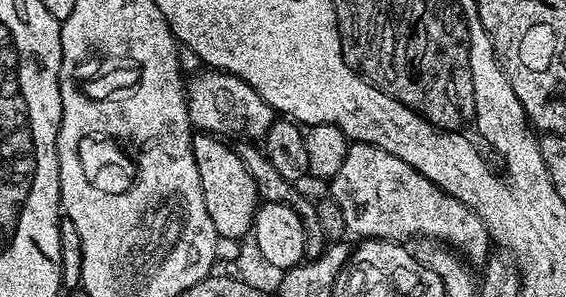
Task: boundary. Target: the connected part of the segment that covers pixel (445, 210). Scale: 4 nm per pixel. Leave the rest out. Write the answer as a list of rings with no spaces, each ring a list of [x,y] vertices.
[[[352,142],[341,169],[337,169],[329,181],[329,187],[330,198],[340,206],[351,235],[392,241],[418,240],[422,237],[454,249],[471,265],[486,264],[489,258],[487,246],[490,248],[493,240],[477,213],[442,191],[437,184],[429,181],[429,177],[413,169],[413,165],[401,161],[401,157],[393,157],[393,153],[385,149]]]

